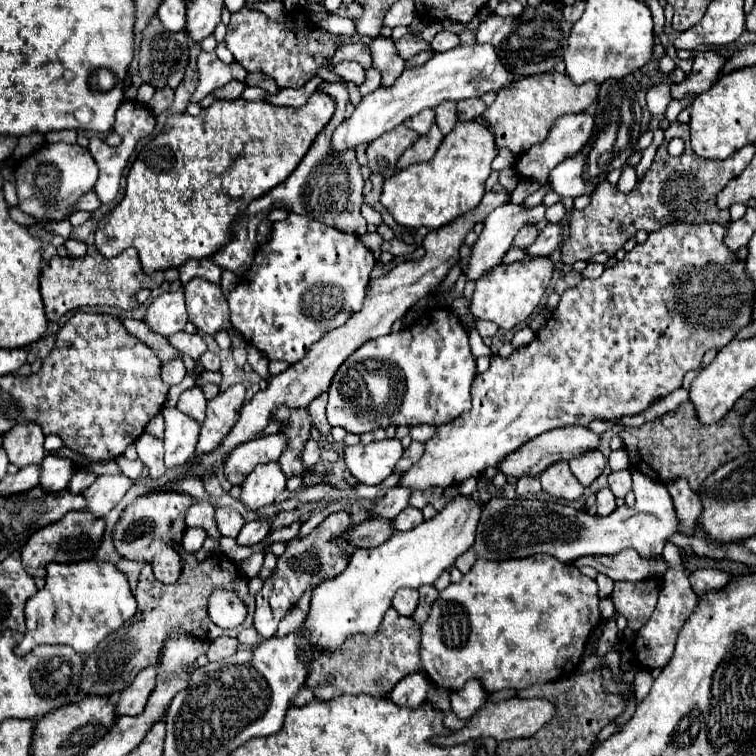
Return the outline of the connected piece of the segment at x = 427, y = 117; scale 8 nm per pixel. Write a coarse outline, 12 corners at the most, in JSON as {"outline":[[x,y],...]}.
{"outline":[[433,109],[403,121],[403,125],[425,135],[433,119]]}

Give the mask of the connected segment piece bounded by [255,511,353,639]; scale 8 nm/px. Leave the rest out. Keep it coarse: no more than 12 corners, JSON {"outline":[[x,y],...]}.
{"outline":[[347,511],[331,513],[285,553],[257,595],[263,639],[311,587],[349,563]]}

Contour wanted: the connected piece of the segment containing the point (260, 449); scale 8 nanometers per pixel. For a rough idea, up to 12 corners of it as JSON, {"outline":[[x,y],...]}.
{"outline":[[281,433],[235,447],[223,465],[233,485],[287,449]]}

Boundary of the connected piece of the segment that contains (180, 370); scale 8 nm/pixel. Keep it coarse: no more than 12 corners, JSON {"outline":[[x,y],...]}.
{"outline":[[181,359],[169,361],[161,369],[167,385],[179,385],[185,377]]}

